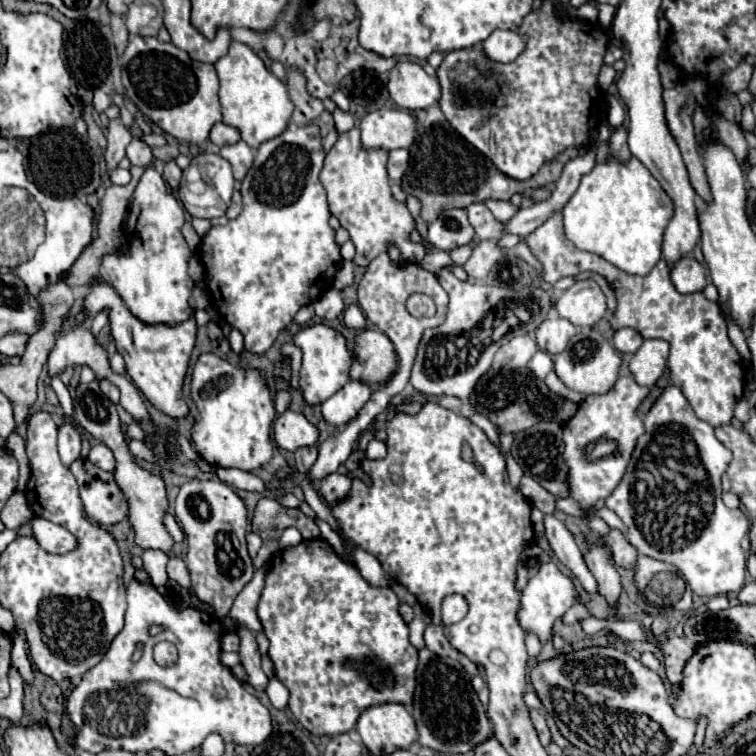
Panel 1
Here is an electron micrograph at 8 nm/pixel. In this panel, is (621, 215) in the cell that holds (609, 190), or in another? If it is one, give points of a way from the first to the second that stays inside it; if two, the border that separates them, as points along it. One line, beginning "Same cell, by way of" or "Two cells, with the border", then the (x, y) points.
Same cell, by way of (609, 206)

